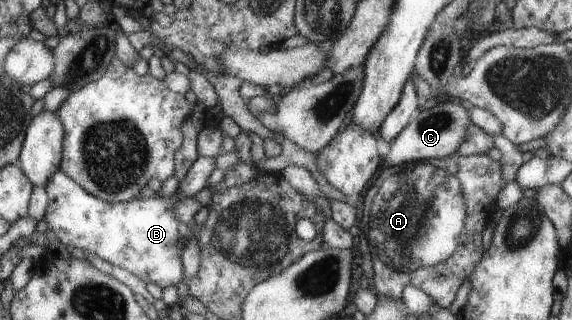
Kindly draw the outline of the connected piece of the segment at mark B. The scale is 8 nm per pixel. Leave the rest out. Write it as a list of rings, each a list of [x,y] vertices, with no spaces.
[[[199,156],[174,194],[148,195],[147,198],[136,198],[127,203],[109,203],[90,194],[59,168],[45,186],[49,203],[44,220],[65,246],[99,256],[146,282],[154,282],[161,289],[176,287],[185,278],[182,250],[186,242],[182,241],[187,230],[178,218],[175,206],[182,199],[196,196],[206,186],[208,176],[214,170],[214,157]]]

